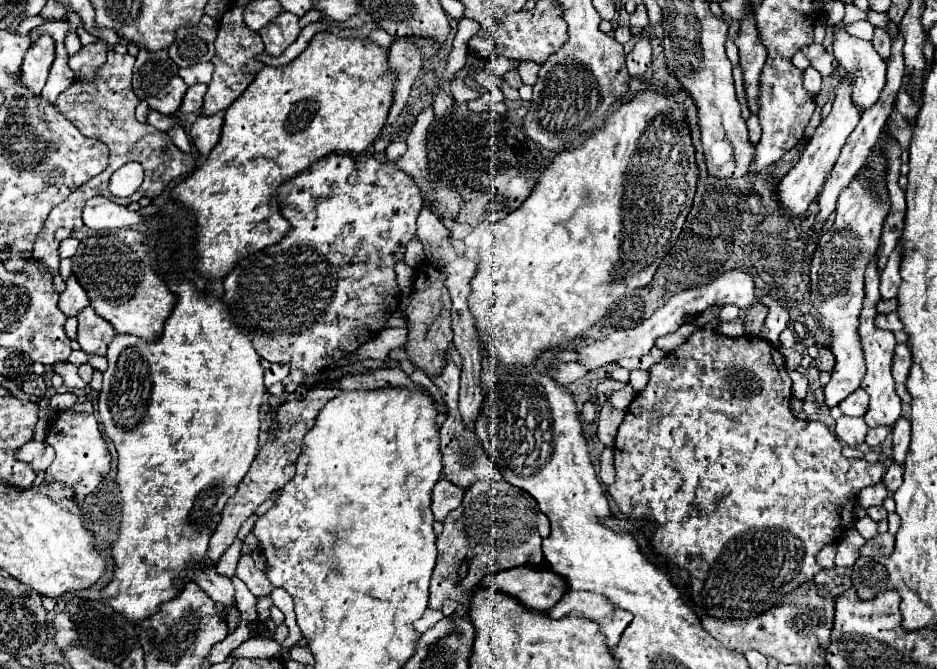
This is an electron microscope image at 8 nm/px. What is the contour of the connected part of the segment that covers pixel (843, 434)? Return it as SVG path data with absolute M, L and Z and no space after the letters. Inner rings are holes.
M841 415L835 421L835 435L839 437L839 441L843 441L849 447L857 447L865 441L869 427L863 423L861 417L853 419L853 417L845 417Z

